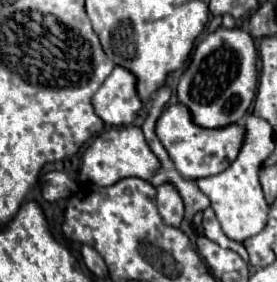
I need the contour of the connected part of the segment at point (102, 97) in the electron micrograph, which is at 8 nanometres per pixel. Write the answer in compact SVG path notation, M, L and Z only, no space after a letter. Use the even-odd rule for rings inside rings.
M114 67L110 77L102 83L102 87L96 91L94 99L94 111L96 115L112 127L128 125L136 119L138 109L142 109L142 103L136 95L136 79L130 71L124 67Z

